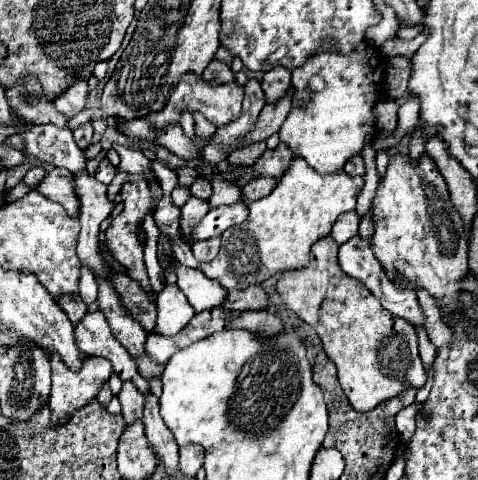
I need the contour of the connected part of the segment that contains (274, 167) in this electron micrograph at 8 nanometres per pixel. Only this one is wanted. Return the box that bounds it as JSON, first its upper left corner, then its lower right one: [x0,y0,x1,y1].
[253,143,293,179]

